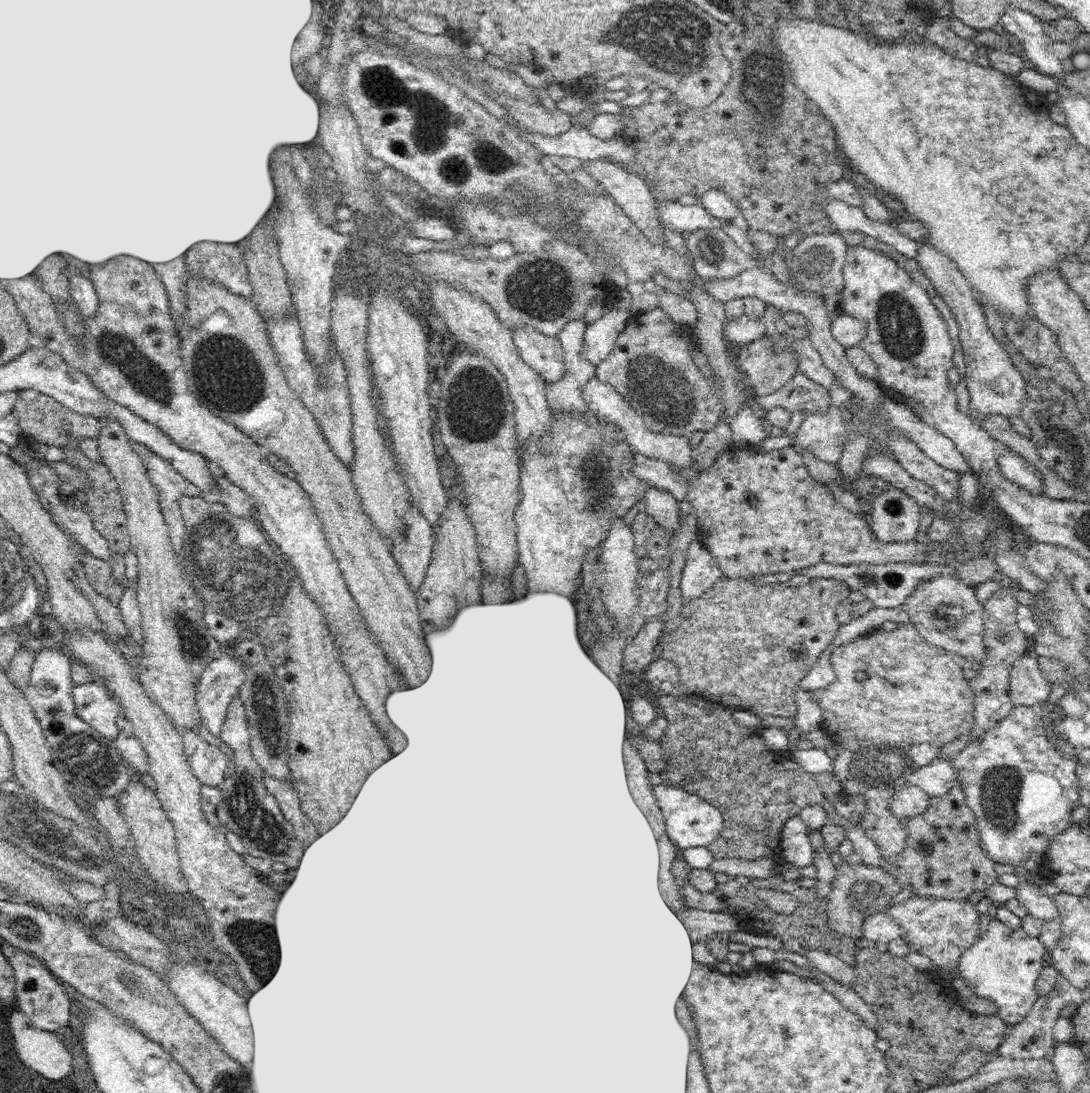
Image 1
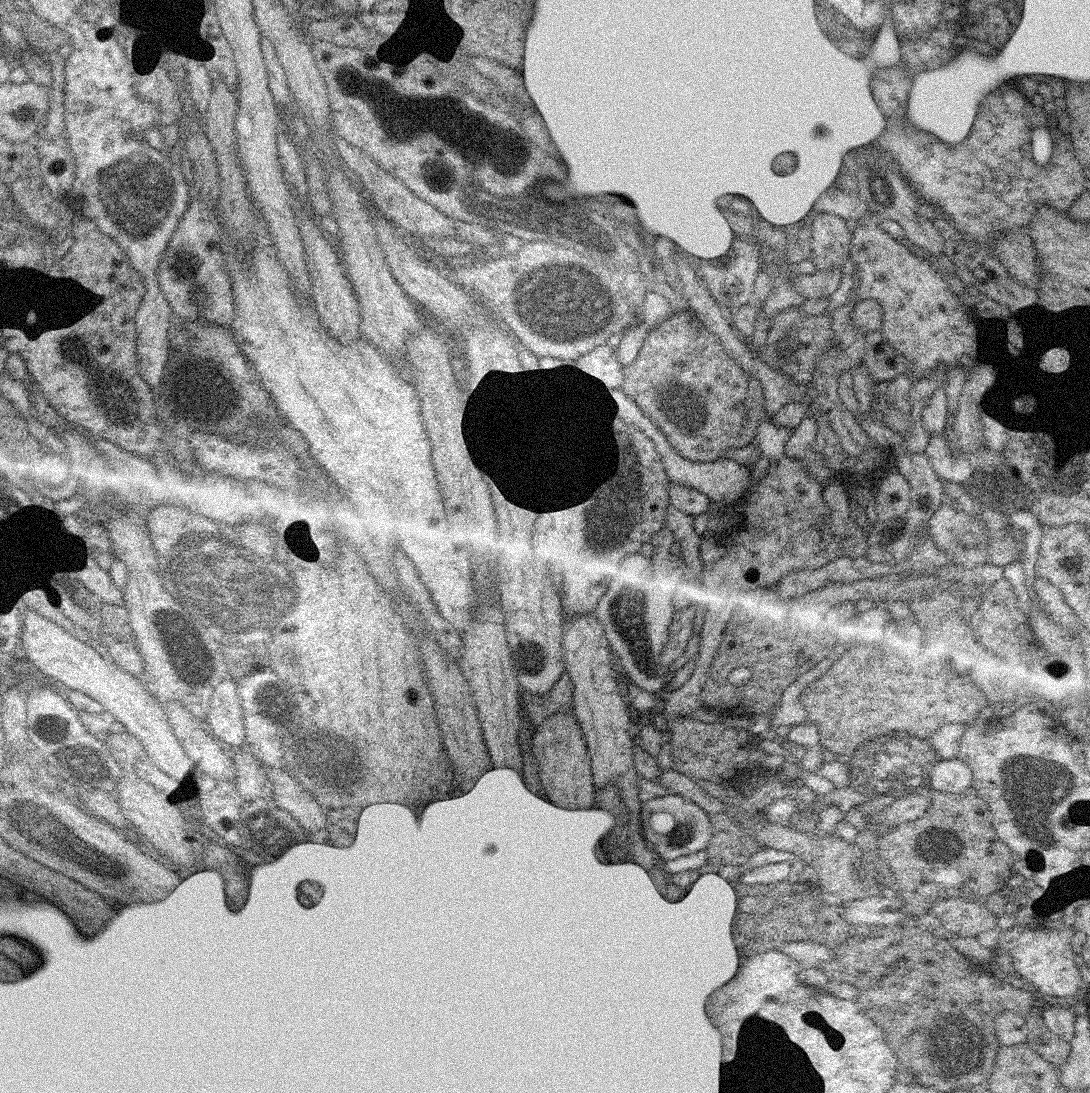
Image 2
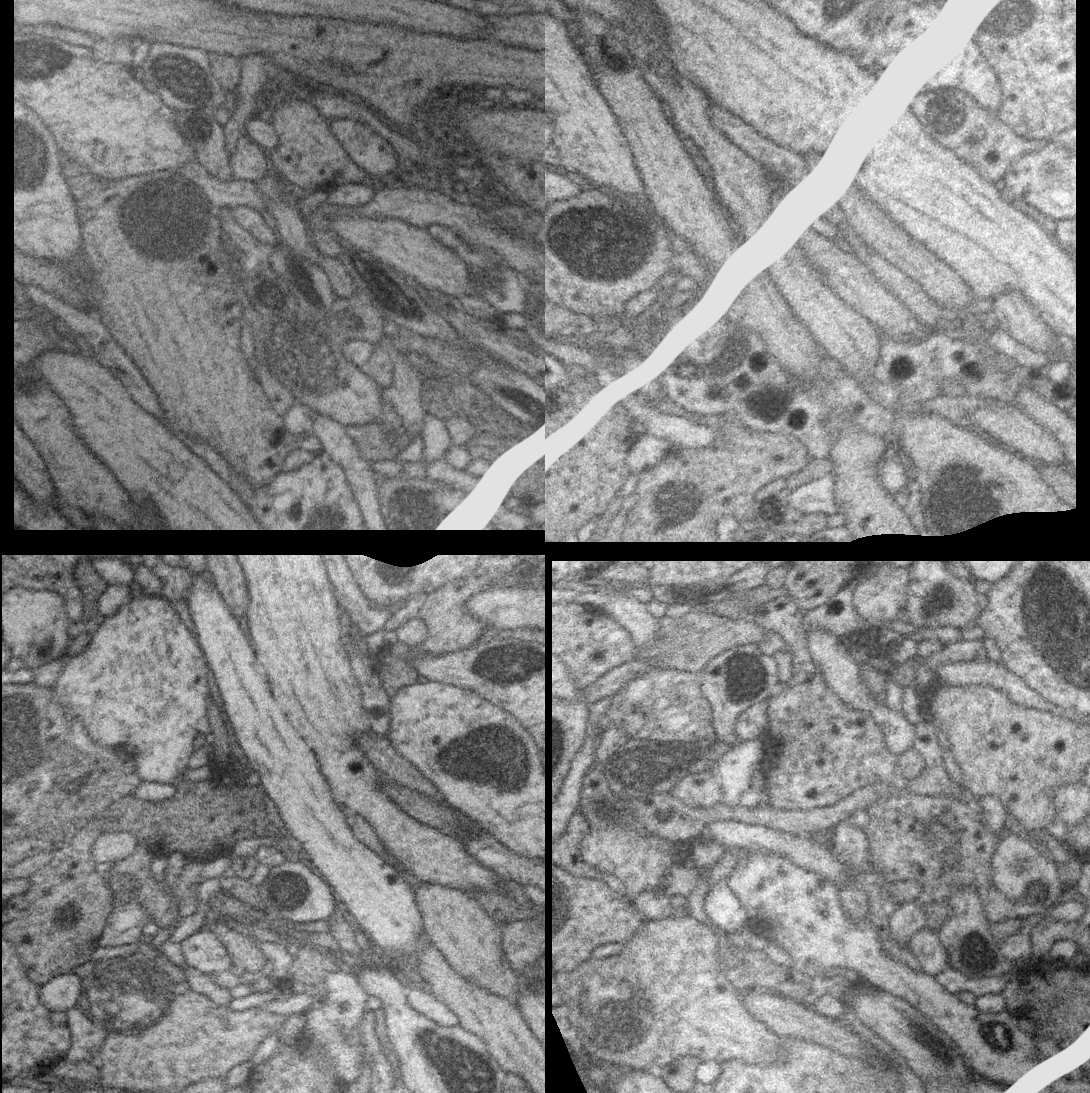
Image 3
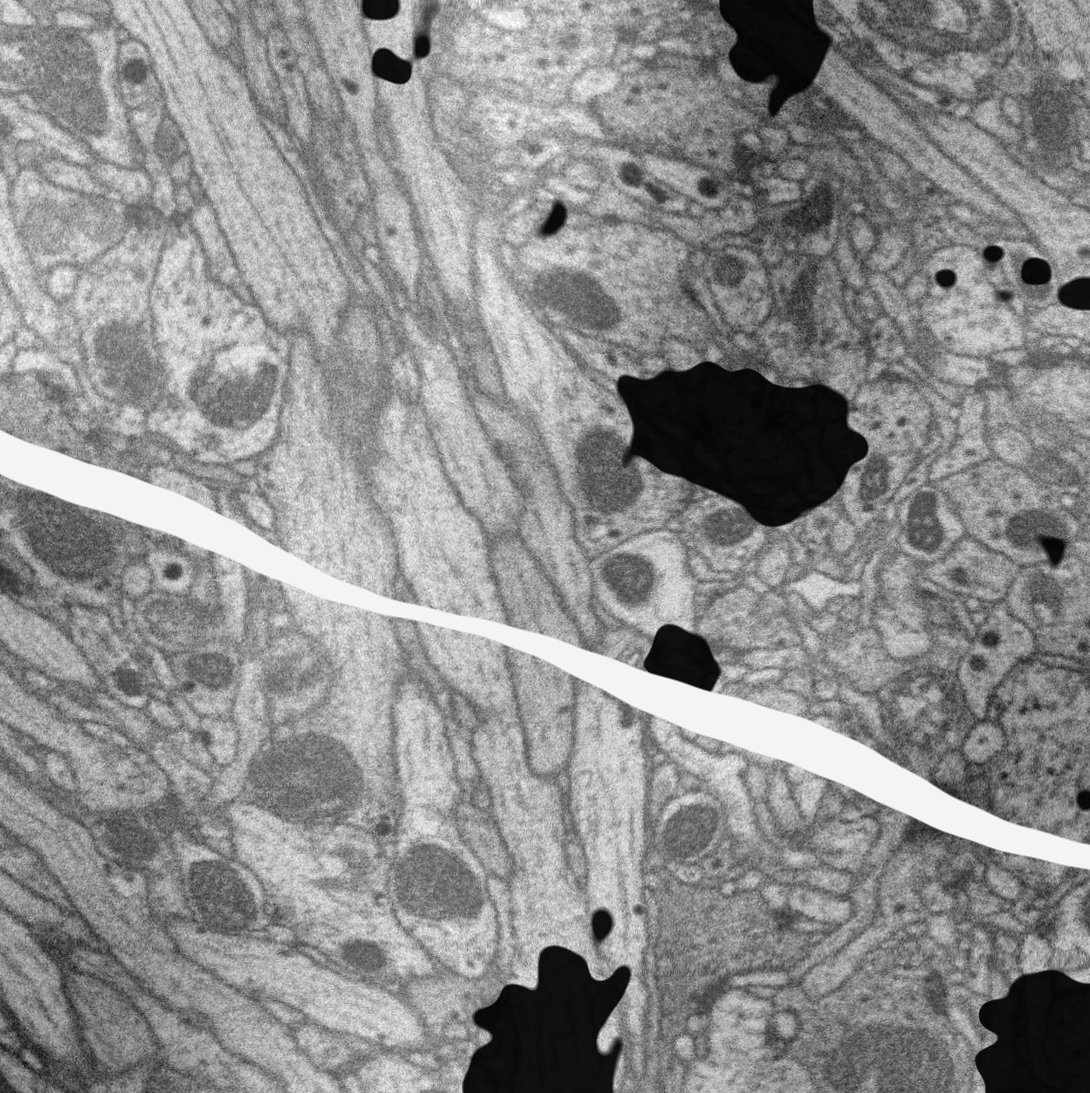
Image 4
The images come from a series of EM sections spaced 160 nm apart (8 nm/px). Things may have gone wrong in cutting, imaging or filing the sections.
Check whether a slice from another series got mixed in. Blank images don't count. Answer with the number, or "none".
none

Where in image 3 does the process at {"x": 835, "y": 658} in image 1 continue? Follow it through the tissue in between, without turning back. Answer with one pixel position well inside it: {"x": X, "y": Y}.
{"x": 198, "y": 1039}

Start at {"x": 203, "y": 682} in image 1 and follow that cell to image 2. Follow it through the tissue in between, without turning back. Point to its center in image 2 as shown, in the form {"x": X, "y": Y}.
{"x": 226, "y": 717}

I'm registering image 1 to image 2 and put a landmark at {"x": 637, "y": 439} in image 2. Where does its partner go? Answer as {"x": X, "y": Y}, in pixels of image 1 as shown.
{"x": 622, "y": 423}

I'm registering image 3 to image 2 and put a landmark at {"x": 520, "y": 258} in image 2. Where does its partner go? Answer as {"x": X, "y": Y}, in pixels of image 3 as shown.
{"x": 669, "y": 273}

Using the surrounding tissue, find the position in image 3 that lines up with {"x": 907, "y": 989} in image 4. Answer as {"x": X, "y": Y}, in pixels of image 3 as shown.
{"x": 35, "y": 802}

